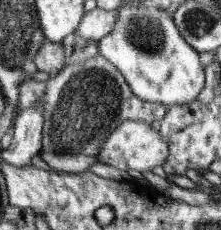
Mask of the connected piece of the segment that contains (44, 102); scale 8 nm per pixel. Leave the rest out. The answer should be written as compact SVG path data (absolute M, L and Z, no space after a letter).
M100 53L78 64L66 64L59 73L45 82L28 80L20 86L20 108L28 108L40 103L43 106L43 137L40 157L46 164L56 170L67 173L80 173L88 170L89 166L97 162L97 152L105 138L125 120L161 121L168 107L159 103L146 102L137 98L125 82L124 76L119 70Z

